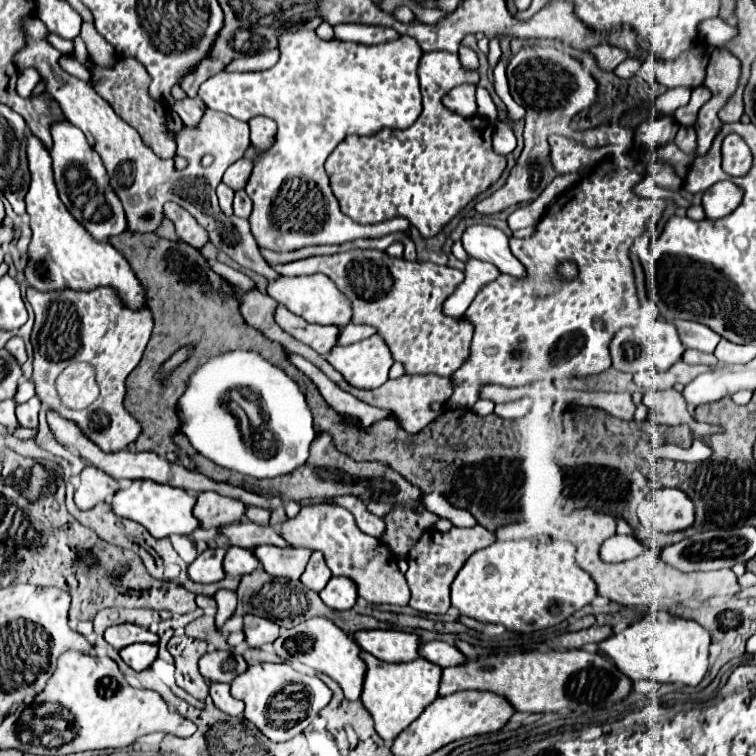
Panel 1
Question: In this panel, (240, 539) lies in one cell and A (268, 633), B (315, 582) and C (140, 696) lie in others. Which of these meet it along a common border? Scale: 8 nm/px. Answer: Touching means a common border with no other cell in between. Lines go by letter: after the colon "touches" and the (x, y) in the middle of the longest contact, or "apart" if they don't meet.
A: apart
B: apart
C: apart

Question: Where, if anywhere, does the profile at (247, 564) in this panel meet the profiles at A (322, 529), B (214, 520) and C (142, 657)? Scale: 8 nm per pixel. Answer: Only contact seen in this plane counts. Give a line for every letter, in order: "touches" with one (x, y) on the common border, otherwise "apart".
A: apart
B: apart
C: apart

